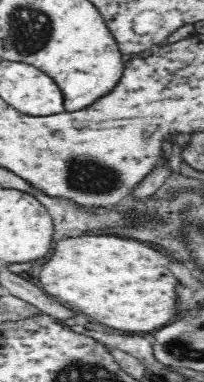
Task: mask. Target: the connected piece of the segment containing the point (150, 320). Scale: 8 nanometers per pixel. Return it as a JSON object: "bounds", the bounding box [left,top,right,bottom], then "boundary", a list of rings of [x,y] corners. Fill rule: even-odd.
{"bounds":[39,235,177,333],"boundary":[[[111,235],[65,237],[53,243],[47,261],[42,265],[39,273],[39,285],[50,297],[57,297],[56,300],[63,303],[65,307],[85,313],[107,327],[131,331],[131,333],[147,333],[169,323],[171,315],[175,315],[177,279],[167,269],[167,265],[169,259],[163,253],[135,239],[121,239]]]}

